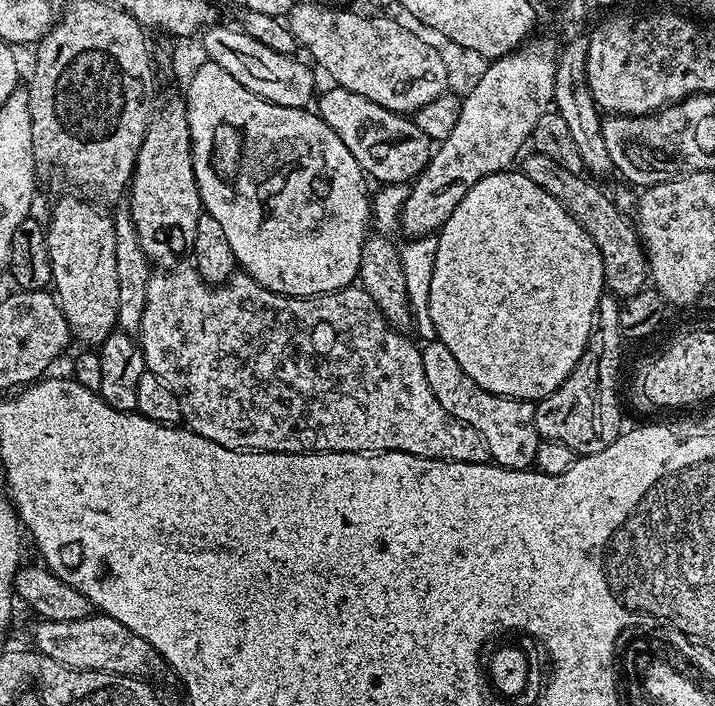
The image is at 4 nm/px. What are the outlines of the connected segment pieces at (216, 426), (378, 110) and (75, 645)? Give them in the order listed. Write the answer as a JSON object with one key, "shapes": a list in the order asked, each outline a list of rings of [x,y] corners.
{"shapes":[[[[184,267],[153,271],[146,286],[146,310],[142,310],[138,343],[144,351],[145,369],[153,372],[173,392],[180,407],[180,419],[189,432],[210,442],[218,442],[218,446],[249,452],[405,452],[431,460],[463,464],[489,463],[488,447],[482,434],[442,410],[442,402],[434,398],[434,390],[430,390],[430,382],[426,382],[426,370],[422,370],[420,348],[412,345],[403,331],[396,331],[388,324],[374,299],[361,286],[349,286],[324,296],[301,298],[266,290],[266,286],[254,282],[254,278],[247,276],[243,270],[235,271],[227,283],[208,284],[194,267]]],[[[332,86],[329,92],[323,92],[318,96],[320,119],[330,126],[330,130],[334,130],[334,134],[338,134],[338,138],[342,138],[342,146],[354,154],[371,179],[373,176],[380,180],[381,185],[407,185],[432,161],[434,141],[418,130],[415,119],[386,110],[378,106],[378,102],[370,102],[370,98],[362,98],[362,94],[354,94],[354,90]]],[[[91,614],[77,621],[48,621],[41,619],[32,632],[35,651],[46,658],[54,658],[56,664],[67,668],[78,668],[86,672],[113,672],[115,676],[131,676],[145,678],[147,681],[172,680],[174,673],[168,664],[146,642],[146,638],[138,638],[122,622],[103,614]]]]}

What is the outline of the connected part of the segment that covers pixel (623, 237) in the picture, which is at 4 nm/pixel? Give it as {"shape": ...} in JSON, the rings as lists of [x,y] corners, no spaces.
{"shape":[[[533,151],[528,155],[523,157],[524,176],[530,178],[530,182],[542,186],[550,198],[558,201],[572,215],[574,222],[578,222],[578,226],[590,234],[594,246],[598,246],[598,254],[602,254],[605,289],[617,298],[634,296],[647,289],[650,284],[648,254],[635,223],[629,217],[628,220],[624,217],[627,216],[625,209],[618,207],[615,199],[611,195],[607,196],[595,179],[574,170],[566,170],[566,166],[558,166],[558,162],[546,158],[546,154]]]}

